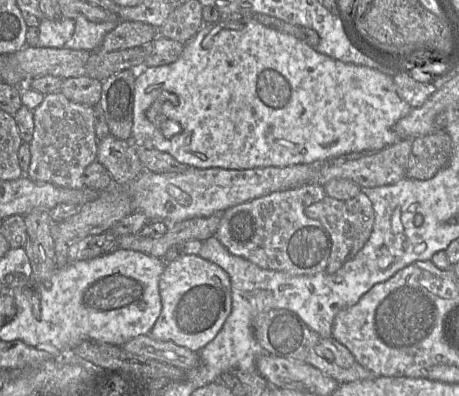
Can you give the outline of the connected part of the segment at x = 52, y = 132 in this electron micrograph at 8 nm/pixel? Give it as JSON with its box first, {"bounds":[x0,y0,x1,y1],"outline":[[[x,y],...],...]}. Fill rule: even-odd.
{"bounds":[26,92,99,189],"outline":[[[61,92],[46,94],[43,102],[34,109],[35,128],[33,139],[30,141],[32,165],[26,175],[39,182],[53,183],[72,189],[84,188],[85,169],[97,161],[99,140],[95,133],[95,112],[95,107],[75,103]]]}

